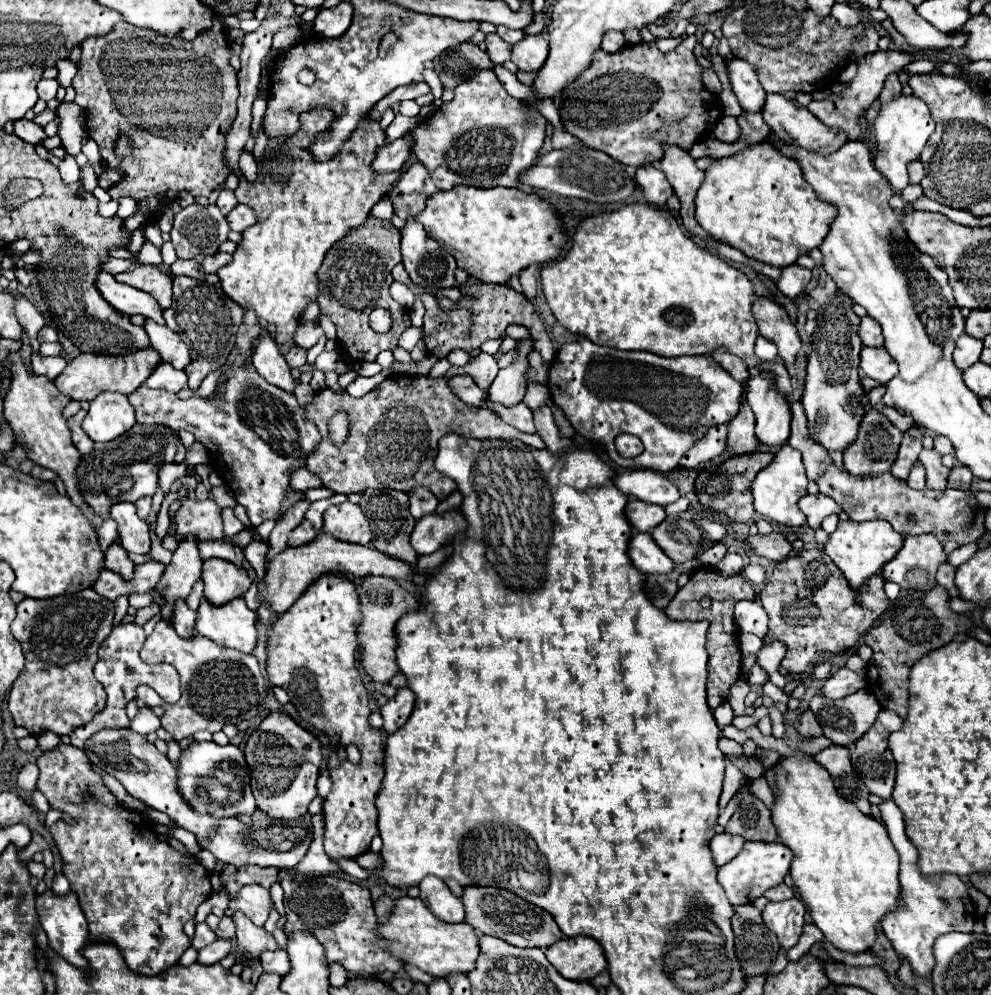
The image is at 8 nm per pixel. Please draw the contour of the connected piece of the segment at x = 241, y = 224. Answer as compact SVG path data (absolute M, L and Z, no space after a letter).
M238 204L238 206L234 208L234 212L228 214L228 224L230 224L230 228L236 230L236 232L242 232L242 230L254 226L254 222L256 222L256 214L254 214L254 210L252 210L250 206L246 206L246 204Z

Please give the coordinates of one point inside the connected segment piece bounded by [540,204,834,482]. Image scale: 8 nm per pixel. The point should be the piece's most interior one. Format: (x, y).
(633, 280)

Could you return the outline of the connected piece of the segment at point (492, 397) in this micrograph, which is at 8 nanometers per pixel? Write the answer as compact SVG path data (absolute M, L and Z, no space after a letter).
M522 340L518 344L518 360L498 372L496 380L492 382L490 390L486 392L486 396L492 404L510 408L510 406L516 406L518 402L522 402L522 398L526 394L526 370L528 370L526 356L530 350L532 350L532 340Z

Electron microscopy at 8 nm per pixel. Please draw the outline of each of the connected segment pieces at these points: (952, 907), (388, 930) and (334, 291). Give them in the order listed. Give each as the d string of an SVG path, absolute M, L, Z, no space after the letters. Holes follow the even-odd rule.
M892 800L880 804L882 820L888 828L890 840L900 854L900 886L902 886L902 902L900 910L888 914L884 918L884 934L892 942L898 956L902 956L910 966L912 972L920 978L930 978L936 966L934 958L934 942L938 936L948 934L952 930L974 930L974 904L968 896L968 886L956 876L922 876L918 868L918 850L912 846L904 832L902 812Z
M400 898L394 902L394 912L388 918L388 922L380 924L378 932L380 932L380 944L384 944L384 948L388 948L394 956L400 956L402 962L408 962L412 966L418 966L420 970L436 976L436 978L444 978L448 974L468 974L476 968L476 960L480 956L480 934L466 922L460 924L448 924L438 920L420 898Z
M368 218L364 222L362 228L358 228L356 232L348 234L344 240L340 240L338 244L334 244L326 258L324 258L324 264L318 272L318 280L320 280L320 286L326 286L322 288L322 294L318 298L318 304L320 304L320 310L326 312L334 326L336 326L336 340L340 344L340 352L344 354L344 358L348 362L374 362L376 356L382 352L382 350L392 350L400 338L400 334L410 326L410 314L406 308L402 308L398 302L394 302L388 294L388 286L392 284L392 274L390 270L394 268L394 264L398 264L402 260L400 256L400 232L390 224L390 222L380 222L380 220L374 220L374 218ZM374 308L386 308L392 316L392 328L386 332L386 334L380 334L380 332L374 332L370 328L370 322L368 322L368 316Z

